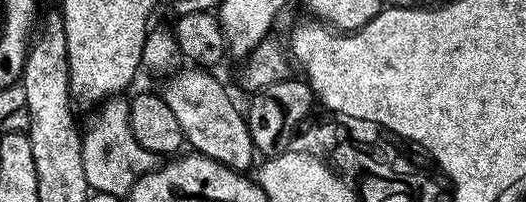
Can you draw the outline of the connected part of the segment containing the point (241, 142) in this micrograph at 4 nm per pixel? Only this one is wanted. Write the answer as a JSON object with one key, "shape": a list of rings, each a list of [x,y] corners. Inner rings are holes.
{"shape":[[[183,68],[170,75],[161,87],[165,104],[177,116],[186,145],[194,153],[204,154],[229,168],[250,171],[251,161],[257,158],[253,140],[249,136],[247,120],[242,109],[235,107],[231,94],[203,68]],[[191,69],[191,70],[187,70]]]}

